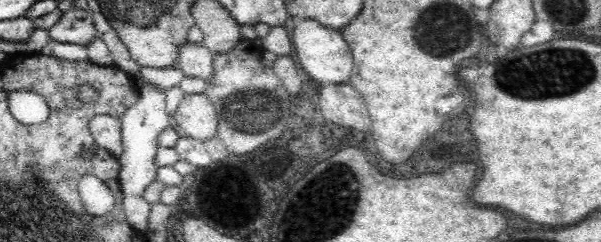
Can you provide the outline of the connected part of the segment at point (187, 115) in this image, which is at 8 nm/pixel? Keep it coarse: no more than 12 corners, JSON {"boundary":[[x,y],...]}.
{"boundary":[[184,93],[171,121],[207,140],[218,118],[205,93]]}

